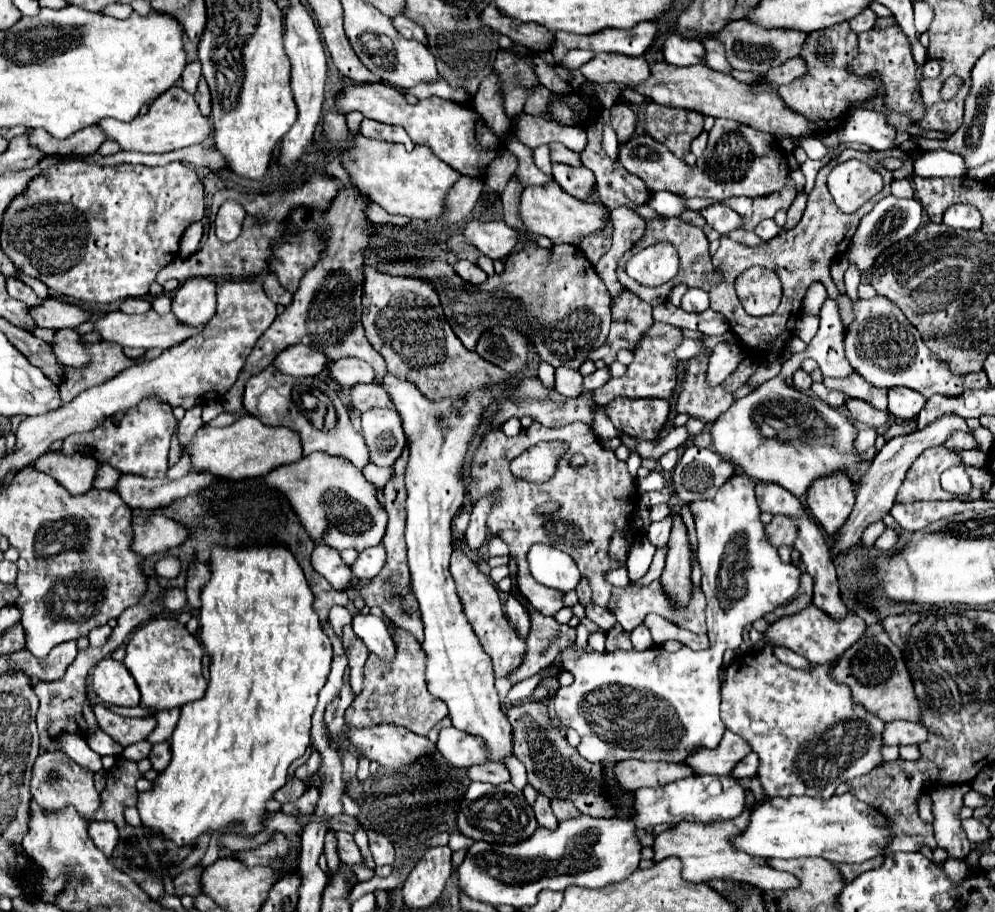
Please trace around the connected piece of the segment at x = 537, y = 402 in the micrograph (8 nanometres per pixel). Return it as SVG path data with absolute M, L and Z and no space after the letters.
M520 378L520 380L516 380L516 384L508 390L508 396L504 398L500 412L498 412L498 414L494 416L494 420L492 420L492 426L494 426L494 428L500 428L500 426L502 426L508 418L512 418L512 416L516 416L516 418L530 416L530 418L536 418L536 422L540 422L540 424L544 424L544 426L550 426L550 428L566 426L566 424L572 424L572 422L592 424L594 412L596 412L598 408L600 408L600 406L594 402L594 396L592 396L590 390L586 390L586 392L580 394L578 398L564 398L564 396L560 396L558 392L550 392L548 388L544 388L538 378Z

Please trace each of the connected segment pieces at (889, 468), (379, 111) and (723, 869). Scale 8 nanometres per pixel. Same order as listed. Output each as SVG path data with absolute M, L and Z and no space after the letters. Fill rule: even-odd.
M942 416L942 418L938 418L932 424L928 424L922 430L916 430L916 432L904 434L904 436L896 436L890 442L886 442L886 446L876 454L870 470L856 484L856 506L854 506L852 514L848 516L846 524L838 530L838 534L832 540L830 558L836 558L838 554L848 552L852 546L856 546L860 542L860 536L862 536L864 528L868 524L876 522L876 520L882 520L882 516L890 512L890 508L894 504L894 496L896 496L896 492L898 492L898 488L900 488L900 484L904 480L906 470L914 462L914 458L918 458L918 454L922 454L924 450L928 450L932 446L940 446L950 436L950 432L954 432L954 430L962 430L962 432L968 430L964 418L958 418L958 416Z
M366 82L366 84L346 86L342 92L336 94L334 102L344 114L358 110L366 118L372 118L384 124L404 126L414 144L428 146L440 160L444 160L464 176L476 178L484 174L486 166L496 158L498 150L502 148L500 140L484 126L484 120L476 110L472 108L466 110L466 106L460 106L450 100L442 100L438 96L420 100L418 104L410 106L396 88L386 86L384 82L370 82L370 84Z
M746 789L747 810L740 816L724 822L678 822L674 828L664 830L662 834L654 836L654 862L660 862L668 856L678 856L682 860L682 878L688 882L710 882L710 880L734 880L734 882L746 882L760 890L788 890L798 886L798 880L788 872L778 872L770 866L766 866L764 858L754 858L746 852L736 850L730 846L730 838L734 834L740 834L746 828L746 818L750 816L750 808L756 803L753 792Z

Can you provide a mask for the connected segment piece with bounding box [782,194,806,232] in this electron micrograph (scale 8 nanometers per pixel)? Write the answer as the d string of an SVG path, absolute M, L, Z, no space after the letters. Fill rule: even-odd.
M798 194L798 196L796 196L796 202L794 202L794 204L790 206L790 210L788 210L788 218L786 218L786 224L784 224L782 232L784 232L784 230L790 230L790 228L794 228L794 226L798 224L798 220L802 218L804 208L806 208L806 196L804 196L804 194Z

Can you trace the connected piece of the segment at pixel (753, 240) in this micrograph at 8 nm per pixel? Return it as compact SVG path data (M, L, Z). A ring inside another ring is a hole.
M742 229L734 230L728 237L749 247L755 247L763 243L763 241L755 234L754 231L744 231Z

